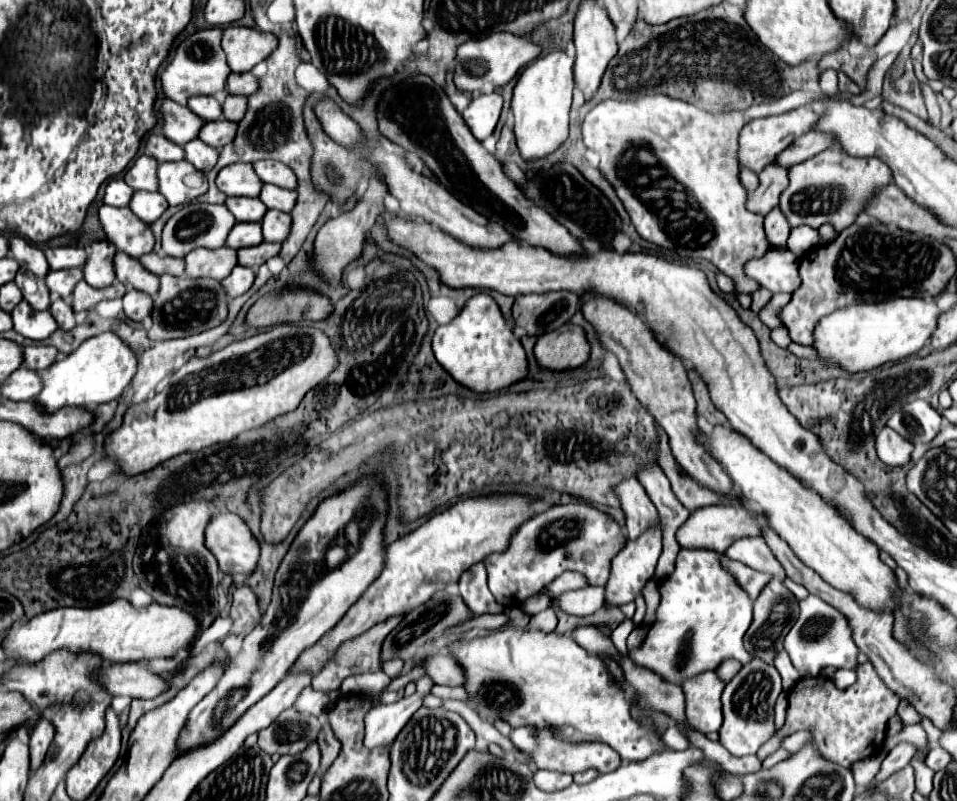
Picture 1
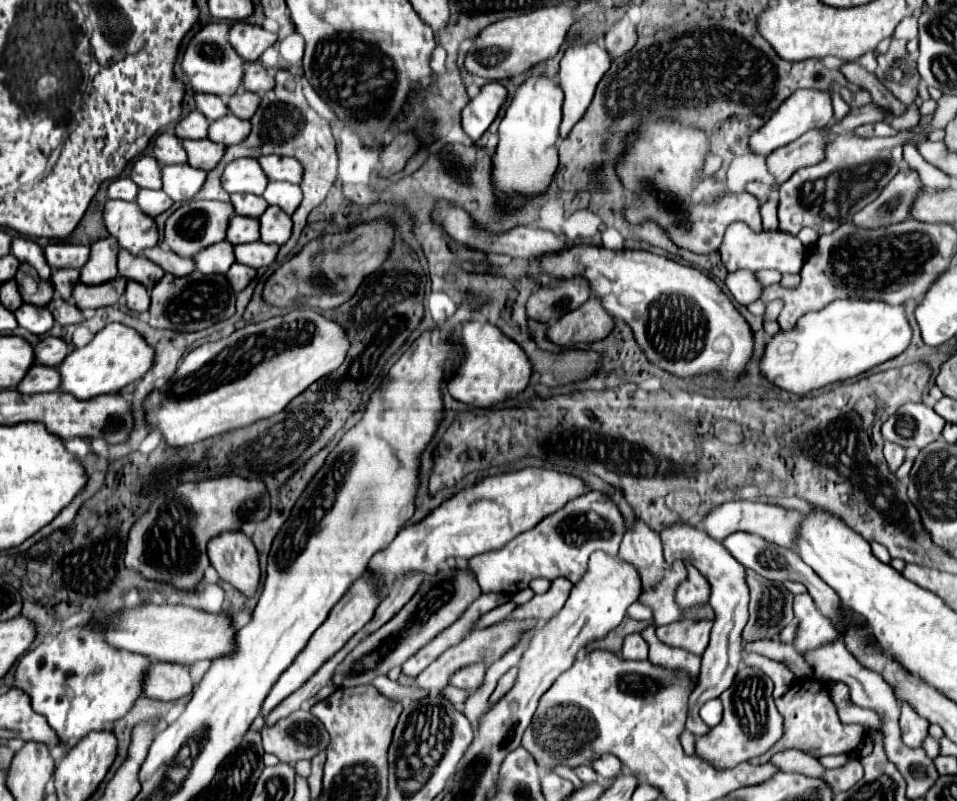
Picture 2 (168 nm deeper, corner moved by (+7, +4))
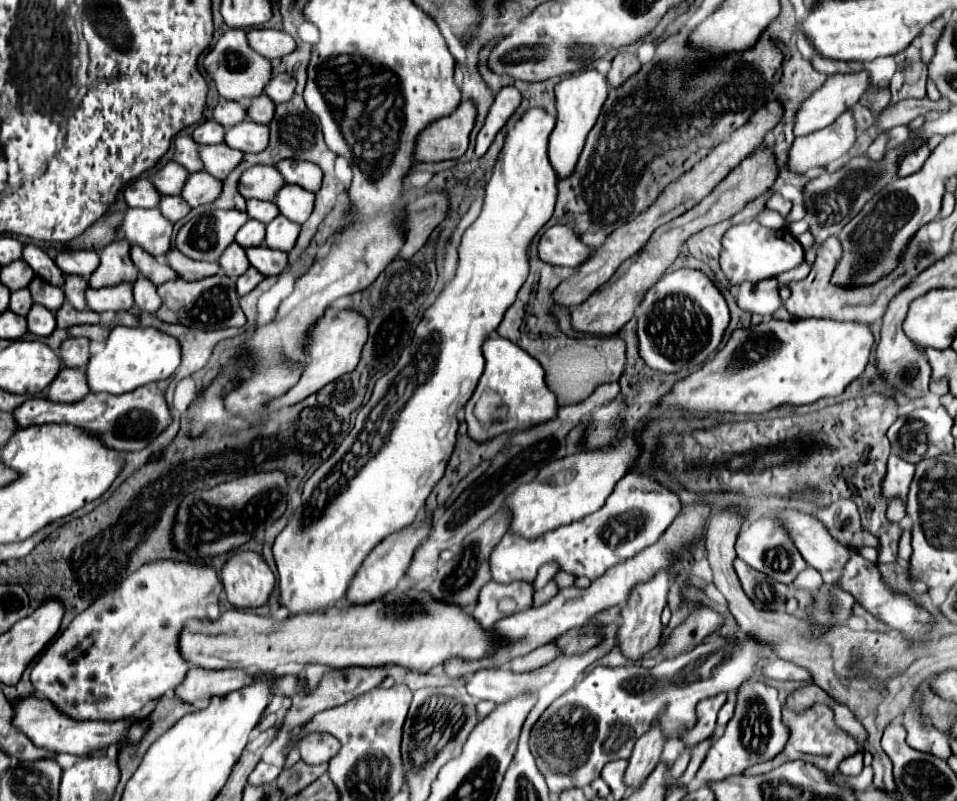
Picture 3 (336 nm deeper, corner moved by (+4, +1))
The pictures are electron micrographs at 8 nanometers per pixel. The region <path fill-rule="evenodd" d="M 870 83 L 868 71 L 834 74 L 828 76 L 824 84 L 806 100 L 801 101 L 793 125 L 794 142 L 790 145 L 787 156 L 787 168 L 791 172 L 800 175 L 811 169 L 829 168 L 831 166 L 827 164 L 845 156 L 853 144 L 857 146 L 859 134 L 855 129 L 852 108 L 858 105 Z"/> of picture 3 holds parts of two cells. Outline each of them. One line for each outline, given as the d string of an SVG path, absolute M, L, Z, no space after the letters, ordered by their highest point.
M868 71L828 76L824 84L817 88L817 91L813 91L806 100L801 101L799 109L795 114L793 125L794 138L805 137L833 124L839 115L858 105L860 98L868 90L870 83Z
M848 109L830 126L805 137L794 138L788 150L787 168L800 175L811 169L831 167L827 164L845 156L853 144L857 146L859 134L855 124L852 109Z

